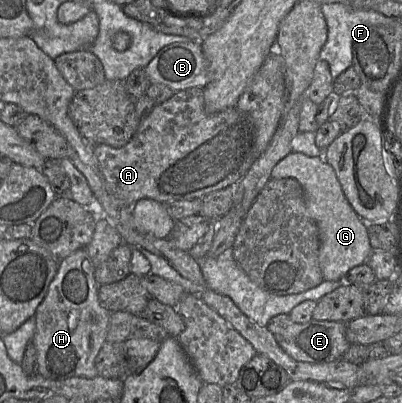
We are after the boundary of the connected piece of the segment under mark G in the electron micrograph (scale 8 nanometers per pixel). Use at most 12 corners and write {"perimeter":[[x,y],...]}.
{"perimeter":[[291,152],[293,178],[319,230],[323,279],[345,281],[373,249],[367,226],[323,157]]}

